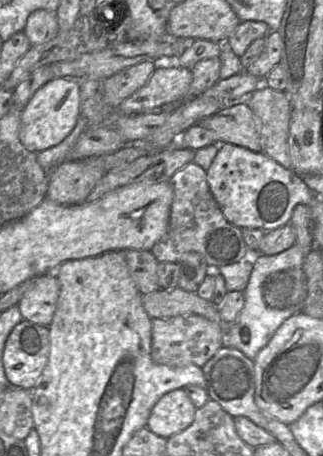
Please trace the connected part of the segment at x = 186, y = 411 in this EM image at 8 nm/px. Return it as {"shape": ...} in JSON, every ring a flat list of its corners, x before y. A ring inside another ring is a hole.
{"shape":[[184,389,170,391,153,407,146,428,169,439,193,423,196,410]]}

